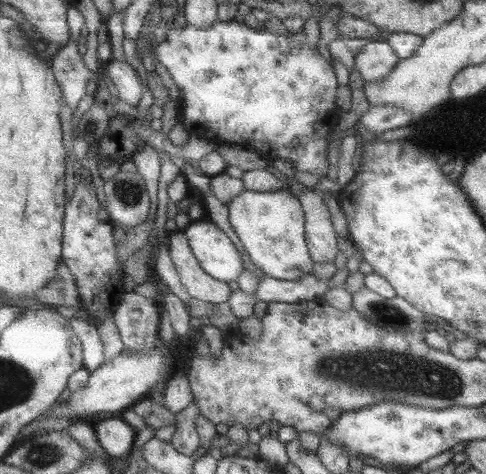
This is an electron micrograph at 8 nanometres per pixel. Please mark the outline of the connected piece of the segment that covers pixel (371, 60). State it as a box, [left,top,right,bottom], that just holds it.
[354,40,398,82]

